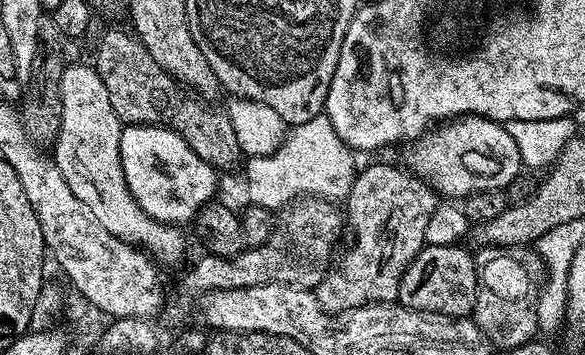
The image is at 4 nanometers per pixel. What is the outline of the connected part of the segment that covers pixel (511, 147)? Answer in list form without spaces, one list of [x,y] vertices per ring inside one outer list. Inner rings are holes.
[[[468,115],[452,120],[438,129],[441,130],[437,133],[430,132],[410,146],[411,154],[408,155],[406,164],[410,172],[416,177],[422,177],[444,198],[462,199],[477,191],[504,190],[508,184],[520,176],[518,173],[521,173],[523,169],[523,160],[517,151],[517,143],[513,143],[513,135],[509,135],[509,131],[500,122],[491,121],[488,117]]]

